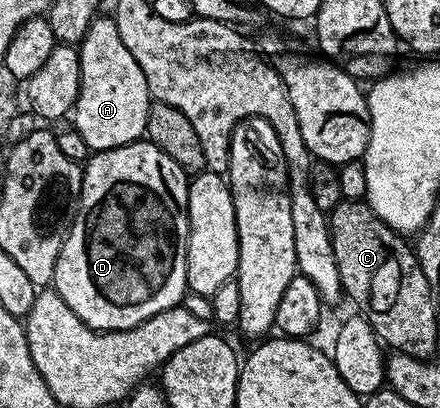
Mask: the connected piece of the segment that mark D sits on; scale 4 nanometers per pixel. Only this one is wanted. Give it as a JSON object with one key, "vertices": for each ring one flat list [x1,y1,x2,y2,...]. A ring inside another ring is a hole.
{"vertices":[[140,138,133,144,117,146,104,152,95,152,86,161,83,168,83,185,79,195,79,209,75,211,75,221,71,223,71,230,67,237,63,239,61,254,57,258,55,267,55,278,53,281,54,291,65,298,65,306,77,314,88,326,97,332,127,332,133,326,161,314,161,310,178,308,182,305,183,297,187,295,187,235,189,226,187,225,187,186,189,177,187,173,169,158,169,154,162,152,157,146,153,146,146,139]]}

